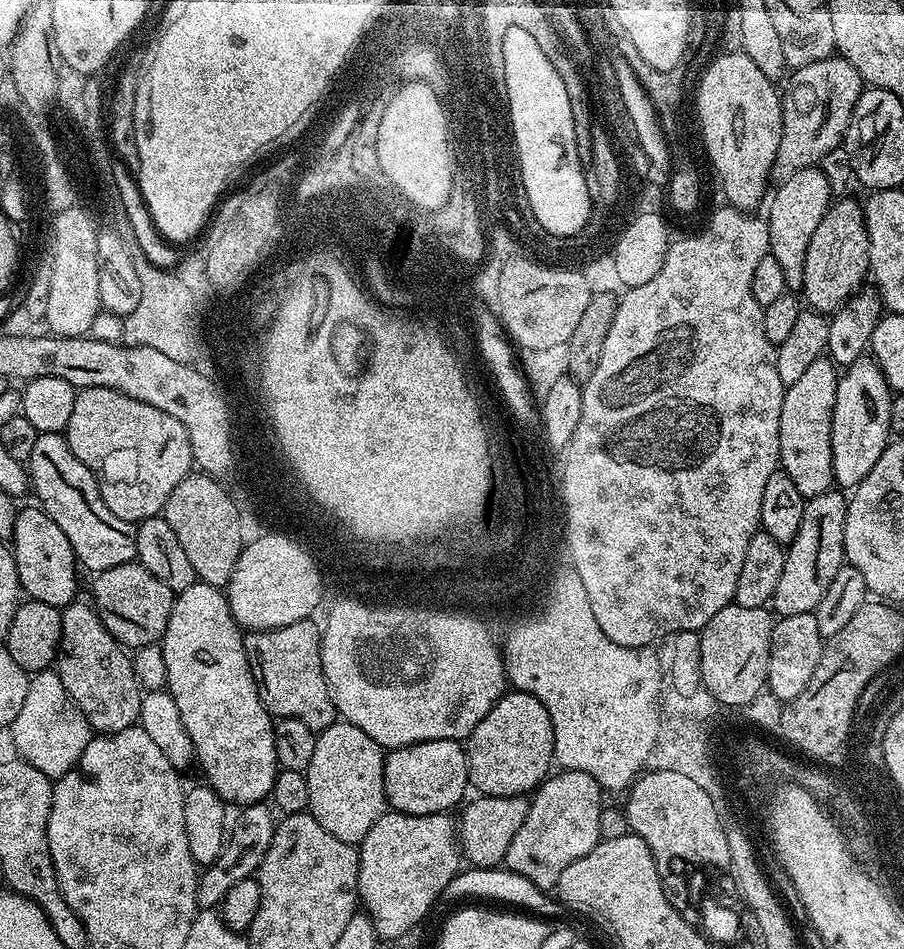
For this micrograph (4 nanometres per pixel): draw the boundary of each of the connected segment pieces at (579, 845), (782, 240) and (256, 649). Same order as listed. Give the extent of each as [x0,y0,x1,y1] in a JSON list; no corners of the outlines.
[[503,770,602,890],[767,167,834,290],[244,619,338,734]]

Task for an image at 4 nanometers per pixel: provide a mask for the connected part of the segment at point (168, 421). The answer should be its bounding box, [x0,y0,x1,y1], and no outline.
[66,388,194,525]

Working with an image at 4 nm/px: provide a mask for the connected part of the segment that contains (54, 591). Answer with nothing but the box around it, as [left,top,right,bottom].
[10,506,78,610]

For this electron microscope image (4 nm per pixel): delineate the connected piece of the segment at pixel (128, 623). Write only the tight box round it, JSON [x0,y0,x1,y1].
[91,562,174,649]

